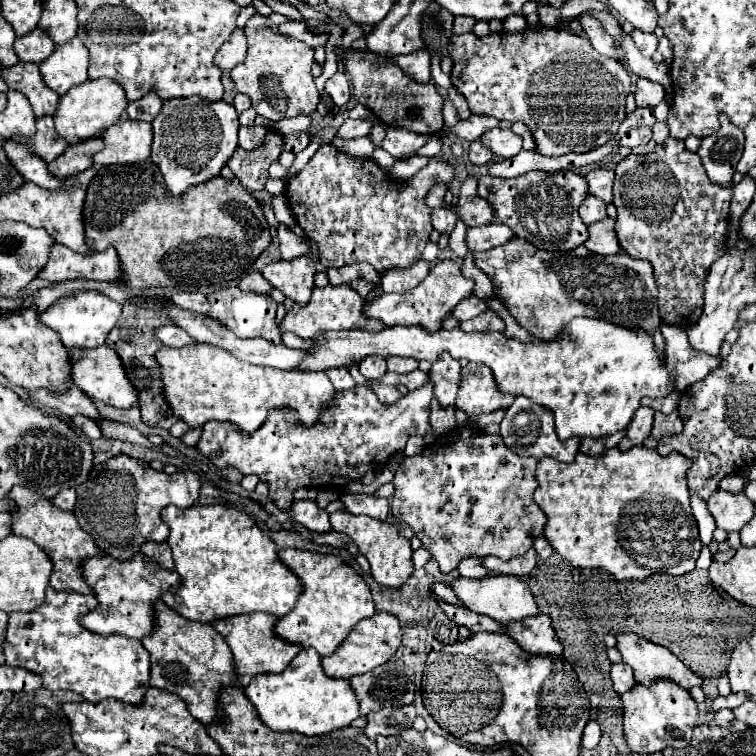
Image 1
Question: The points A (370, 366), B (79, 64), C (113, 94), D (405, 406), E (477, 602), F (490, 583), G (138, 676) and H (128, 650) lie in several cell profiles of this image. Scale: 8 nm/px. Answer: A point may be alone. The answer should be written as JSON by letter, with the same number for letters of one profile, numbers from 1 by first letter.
{"A":1,"B":2,"C":3,"D":4,"E":5,"F":5,"G":6,"H":6}

